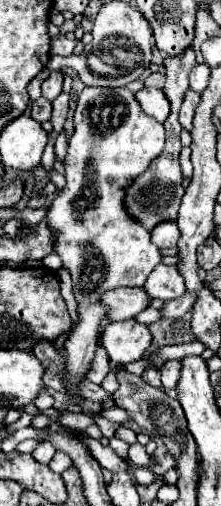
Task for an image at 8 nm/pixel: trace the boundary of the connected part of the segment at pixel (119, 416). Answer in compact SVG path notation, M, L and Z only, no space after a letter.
M110 407L102 413L102 417L110 419L110 421L116 421L116 423L126 423L128 421L128 413L122 407Z

